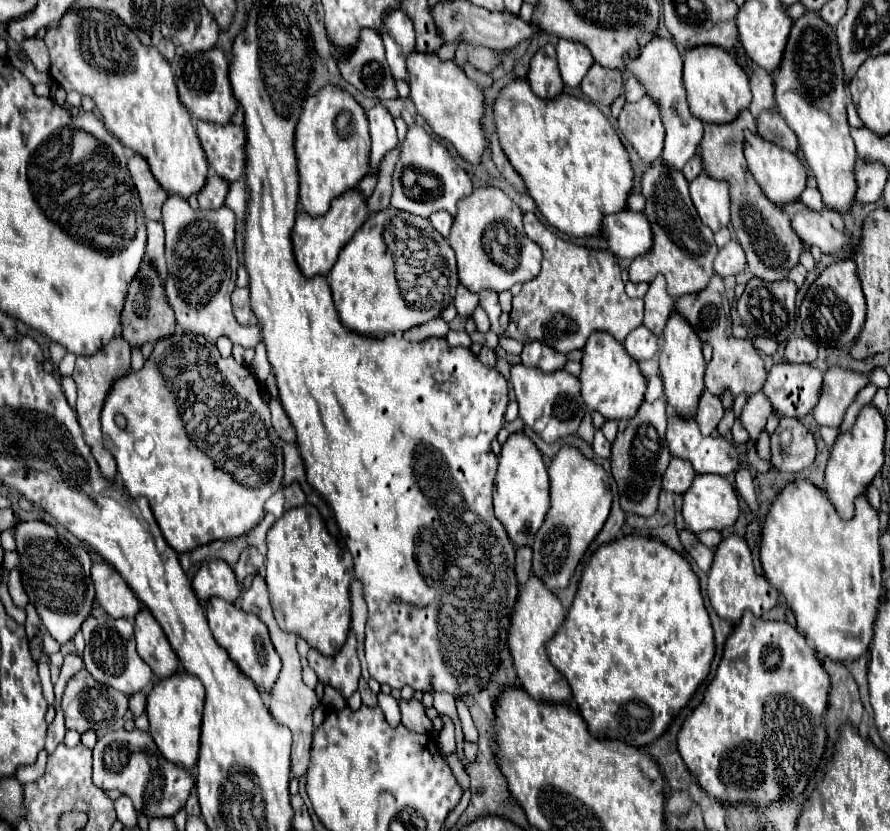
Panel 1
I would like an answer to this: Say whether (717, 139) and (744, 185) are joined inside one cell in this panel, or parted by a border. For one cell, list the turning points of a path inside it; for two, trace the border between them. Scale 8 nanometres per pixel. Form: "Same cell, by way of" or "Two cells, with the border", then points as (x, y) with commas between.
Same cell, by way of (726, 162)

